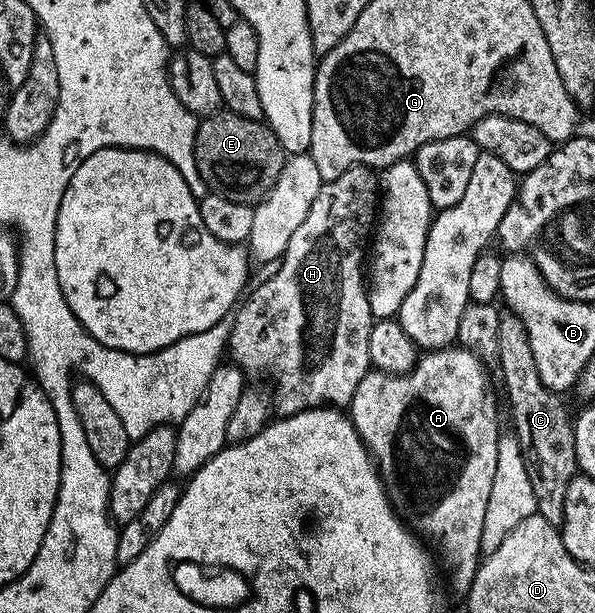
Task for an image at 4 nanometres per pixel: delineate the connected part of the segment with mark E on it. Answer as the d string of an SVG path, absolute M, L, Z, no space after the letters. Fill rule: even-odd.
M220 112L206 115L196 125L195 159L197 172L201 172L208 191L229 200L254 204L267 195L277 176L281 176L285 151L266 122Z

